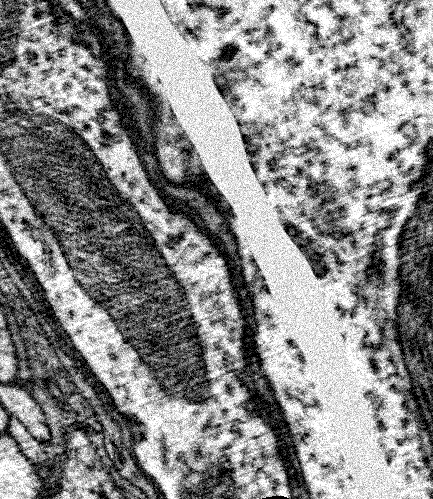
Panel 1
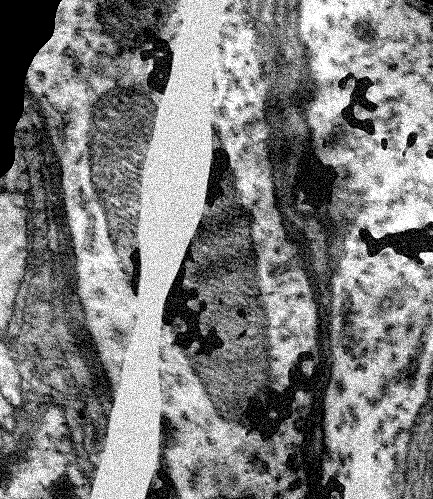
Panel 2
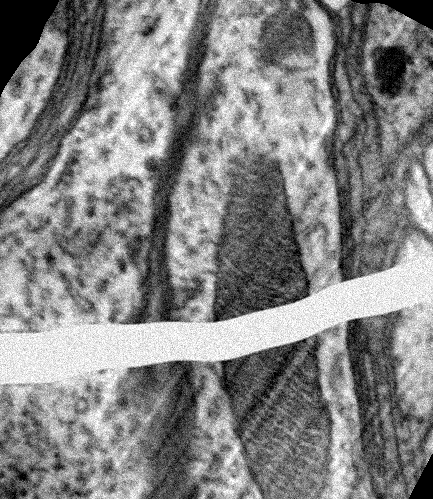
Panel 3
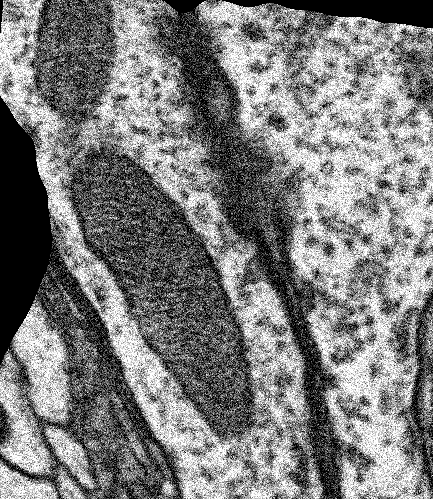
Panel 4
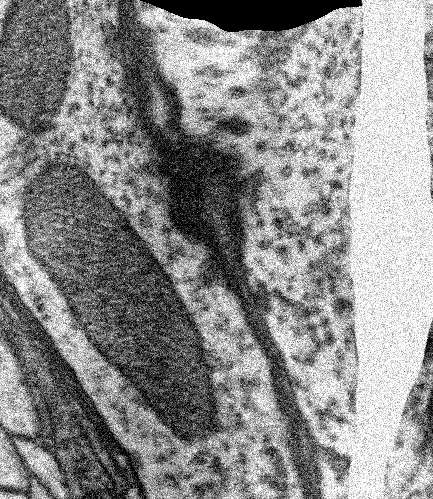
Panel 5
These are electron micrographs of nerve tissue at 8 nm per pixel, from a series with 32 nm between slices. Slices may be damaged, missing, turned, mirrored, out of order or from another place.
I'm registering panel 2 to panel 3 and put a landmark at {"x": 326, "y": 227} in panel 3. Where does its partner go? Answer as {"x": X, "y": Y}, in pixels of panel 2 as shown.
{"x": 117, "y": 345}

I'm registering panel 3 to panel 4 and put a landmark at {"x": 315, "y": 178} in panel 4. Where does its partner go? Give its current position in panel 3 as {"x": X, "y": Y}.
{"x": 95, "y": 399}

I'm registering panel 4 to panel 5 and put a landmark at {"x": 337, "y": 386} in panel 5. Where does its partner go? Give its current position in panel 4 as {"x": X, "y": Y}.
{"x": 370, "y": 385}

